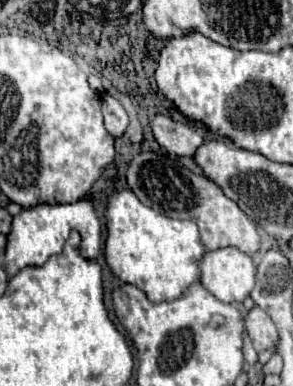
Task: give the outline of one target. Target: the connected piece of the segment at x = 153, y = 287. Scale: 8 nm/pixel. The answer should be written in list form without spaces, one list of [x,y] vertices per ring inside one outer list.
[[[122,189],[122,191],[114,191],[106,201],[106,229],[108,229],[108,237],[106,237],[104,253],[112,275],[116,275],[124,283],[142,289],[150,301],[172,301],[180,297],[190,283],[198,281],[198,263],[206,253],[206,249],[200,243],[198,227],[194,227],[194,223],[164,217],[154,209],[142,205],[130,189]]]

